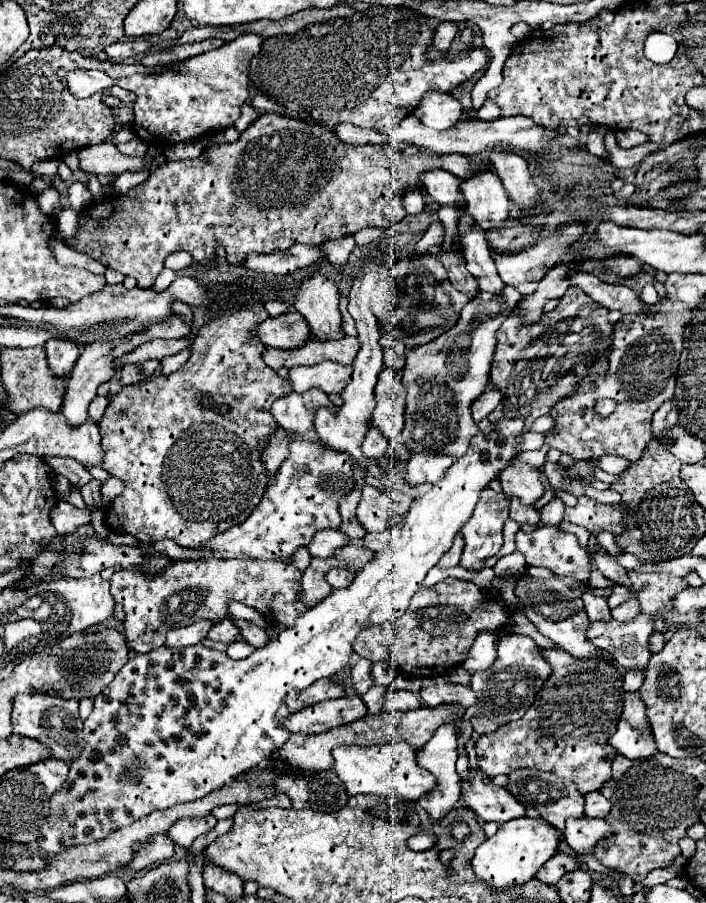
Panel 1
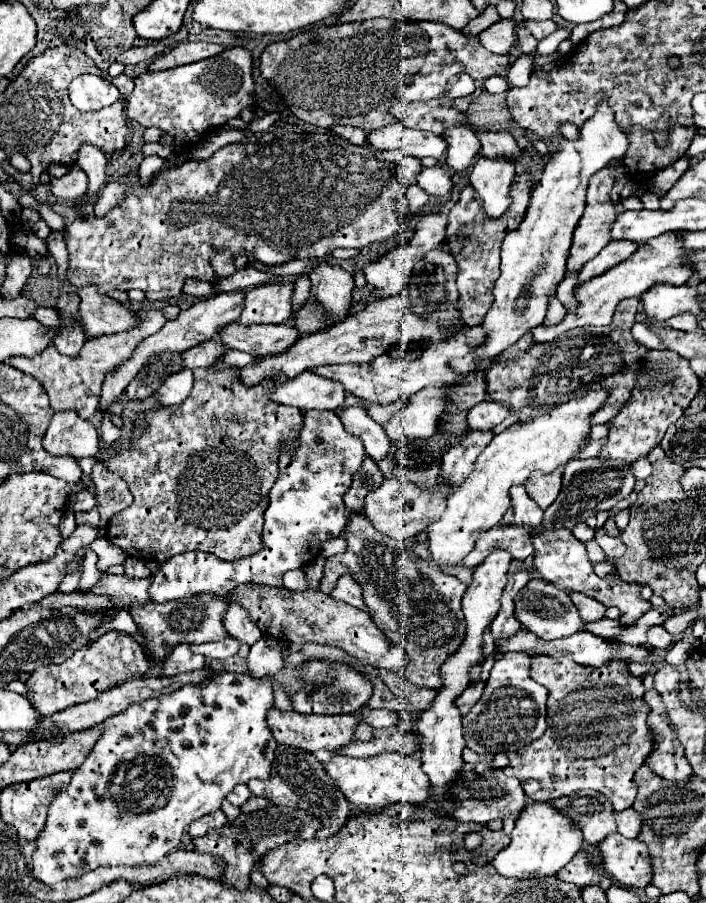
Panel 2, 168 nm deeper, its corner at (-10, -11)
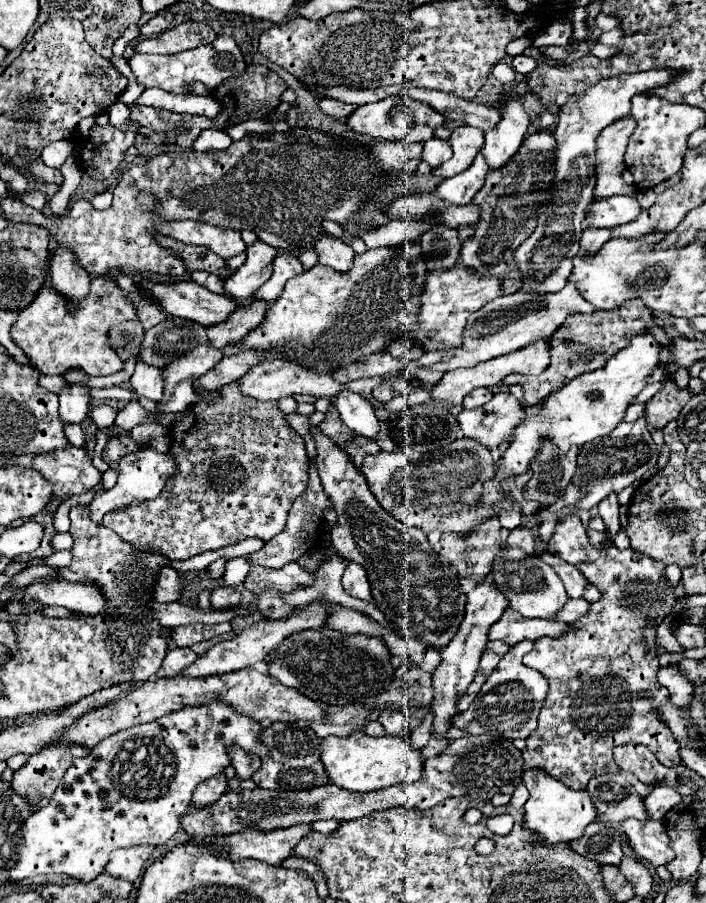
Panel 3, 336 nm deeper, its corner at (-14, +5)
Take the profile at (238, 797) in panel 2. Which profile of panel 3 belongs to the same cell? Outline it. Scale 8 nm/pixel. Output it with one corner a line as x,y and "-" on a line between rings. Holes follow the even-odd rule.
229,746
227,754
231,756
231,764
235,766
239,778
251,778
251,774
261,766
259,756
253,756
239,746

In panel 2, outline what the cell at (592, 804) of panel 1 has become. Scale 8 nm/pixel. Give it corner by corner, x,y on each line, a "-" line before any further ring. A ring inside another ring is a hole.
633,808
617,812
615,822
617,822
617,832
619,834
623,834
625,838
637,838
639,828
641,828
641,818

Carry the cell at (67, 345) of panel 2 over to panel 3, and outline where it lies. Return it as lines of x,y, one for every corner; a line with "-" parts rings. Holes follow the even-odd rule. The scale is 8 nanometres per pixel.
57,246
51,258
51,284
71,302
79,302
89,292
89,274
67,246

